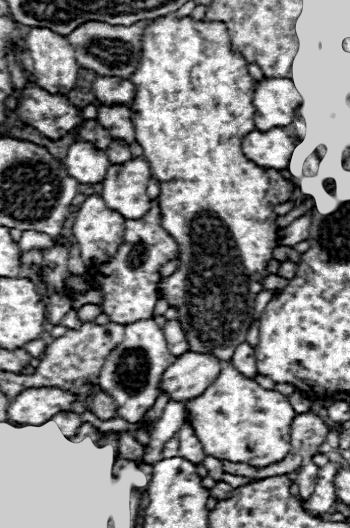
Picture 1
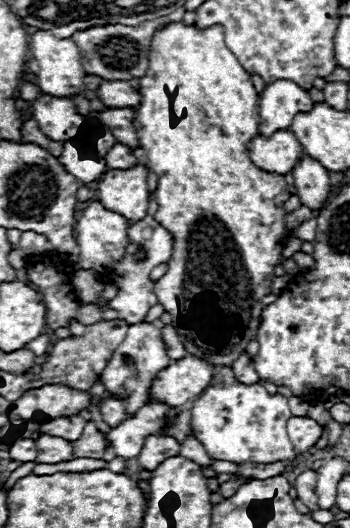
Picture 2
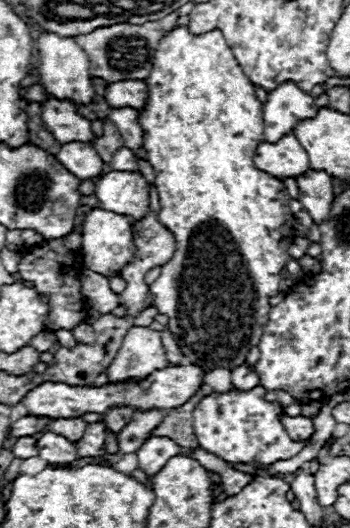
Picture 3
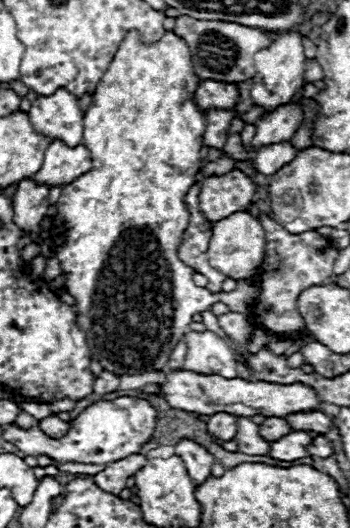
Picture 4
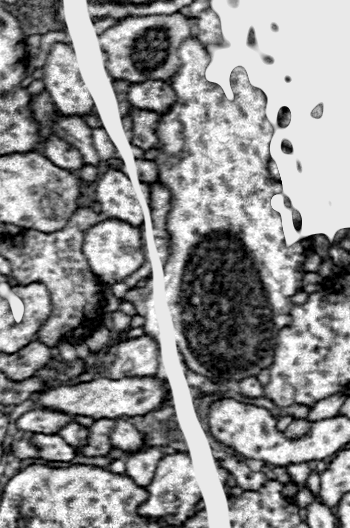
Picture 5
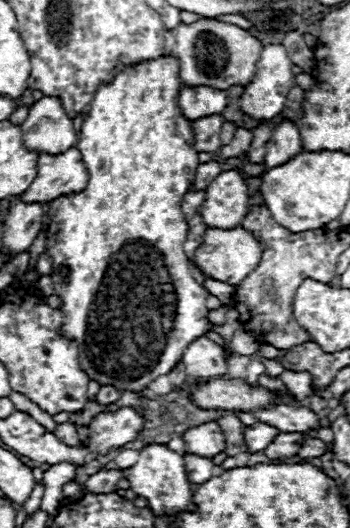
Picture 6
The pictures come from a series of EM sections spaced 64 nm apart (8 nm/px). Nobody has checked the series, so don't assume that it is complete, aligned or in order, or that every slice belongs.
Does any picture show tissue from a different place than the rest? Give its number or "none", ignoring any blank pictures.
none

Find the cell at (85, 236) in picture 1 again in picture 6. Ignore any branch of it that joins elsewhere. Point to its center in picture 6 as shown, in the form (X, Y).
(228, 256)

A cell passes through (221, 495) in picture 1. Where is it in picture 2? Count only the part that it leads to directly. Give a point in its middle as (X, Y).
(228, 489)

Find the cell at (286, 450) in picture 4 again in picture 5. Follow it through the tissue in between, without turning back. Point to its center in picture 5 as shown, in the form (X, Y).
(53, 448)

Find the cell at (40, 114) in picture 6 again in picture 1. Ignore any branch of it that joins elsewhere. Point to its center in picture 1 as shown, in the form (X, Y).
(274, 101)

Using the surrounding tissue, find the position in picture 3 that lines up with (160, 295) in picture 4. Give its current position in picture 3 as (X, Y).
(189, 295)

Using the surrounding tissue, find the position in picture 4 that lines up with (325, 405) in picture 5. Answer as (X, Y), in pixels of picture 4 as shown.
(33, 407)

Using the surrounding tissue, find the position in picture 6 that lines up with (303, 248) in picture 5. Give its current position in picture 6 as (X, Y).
(56, 250)

